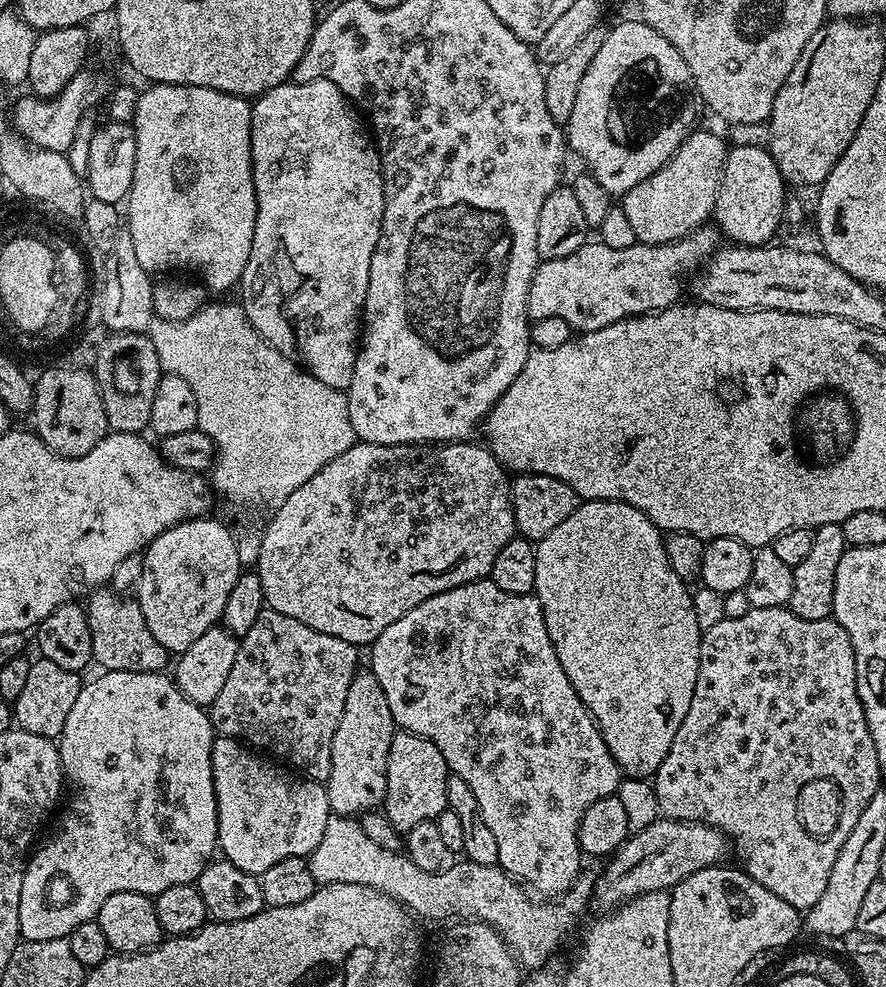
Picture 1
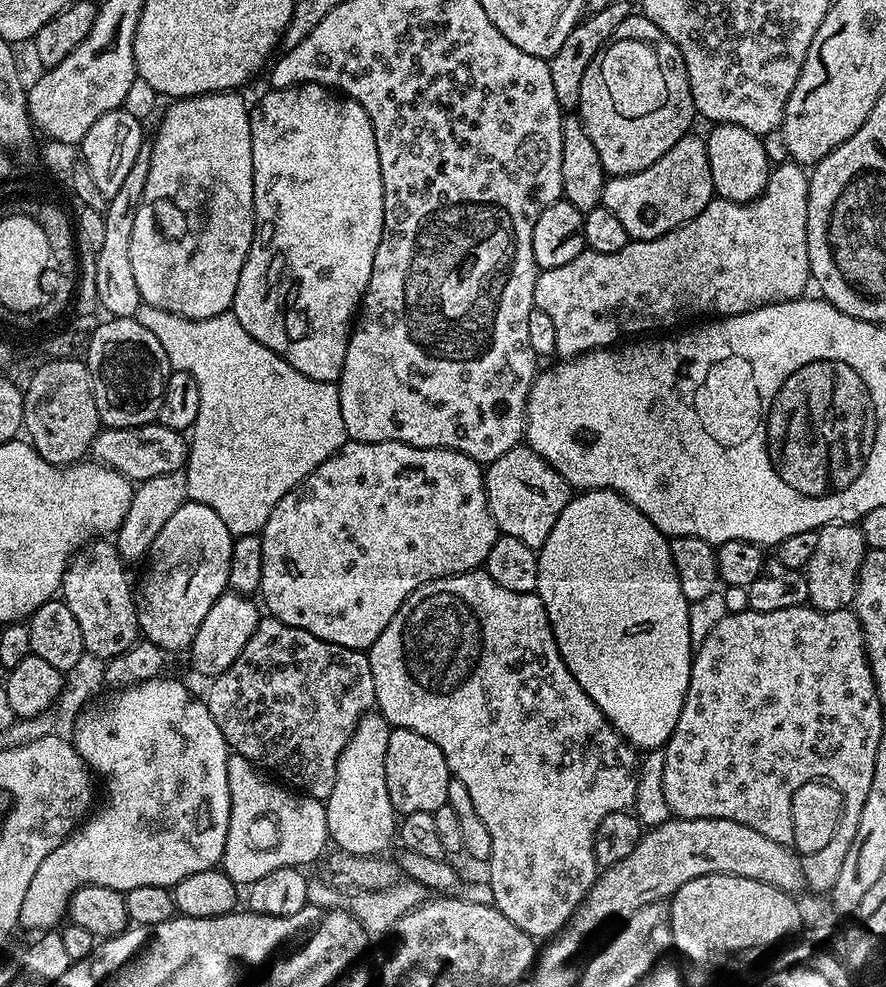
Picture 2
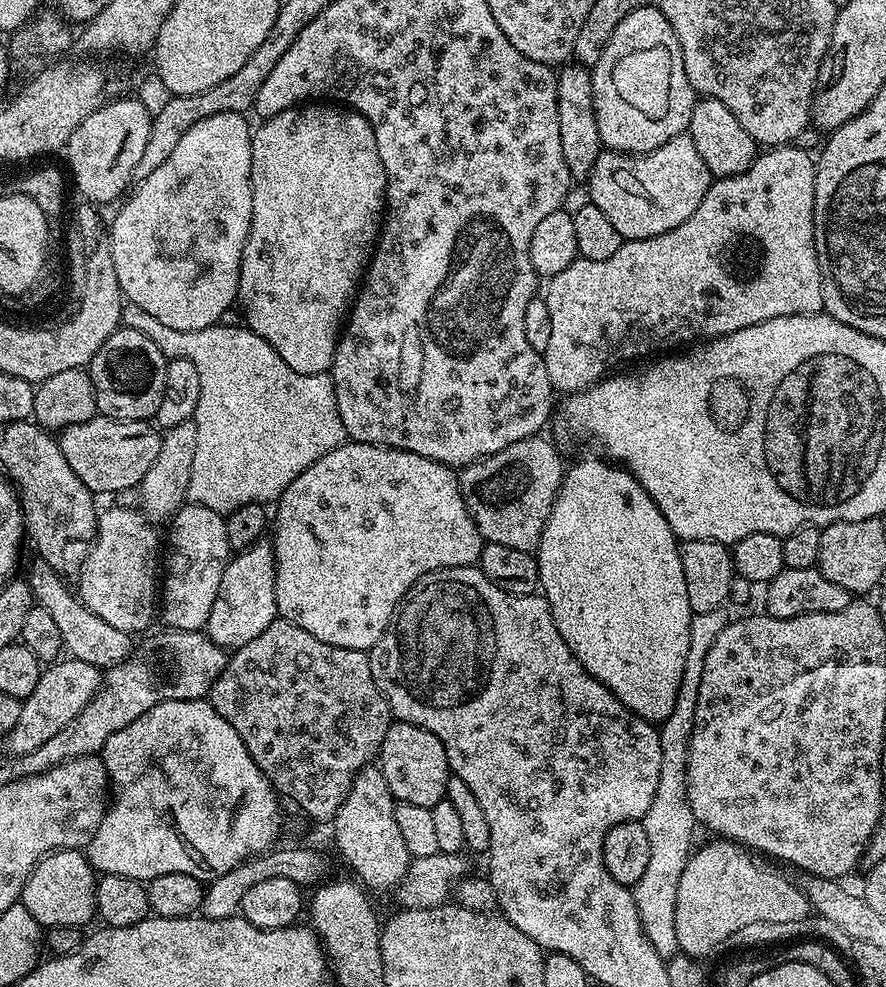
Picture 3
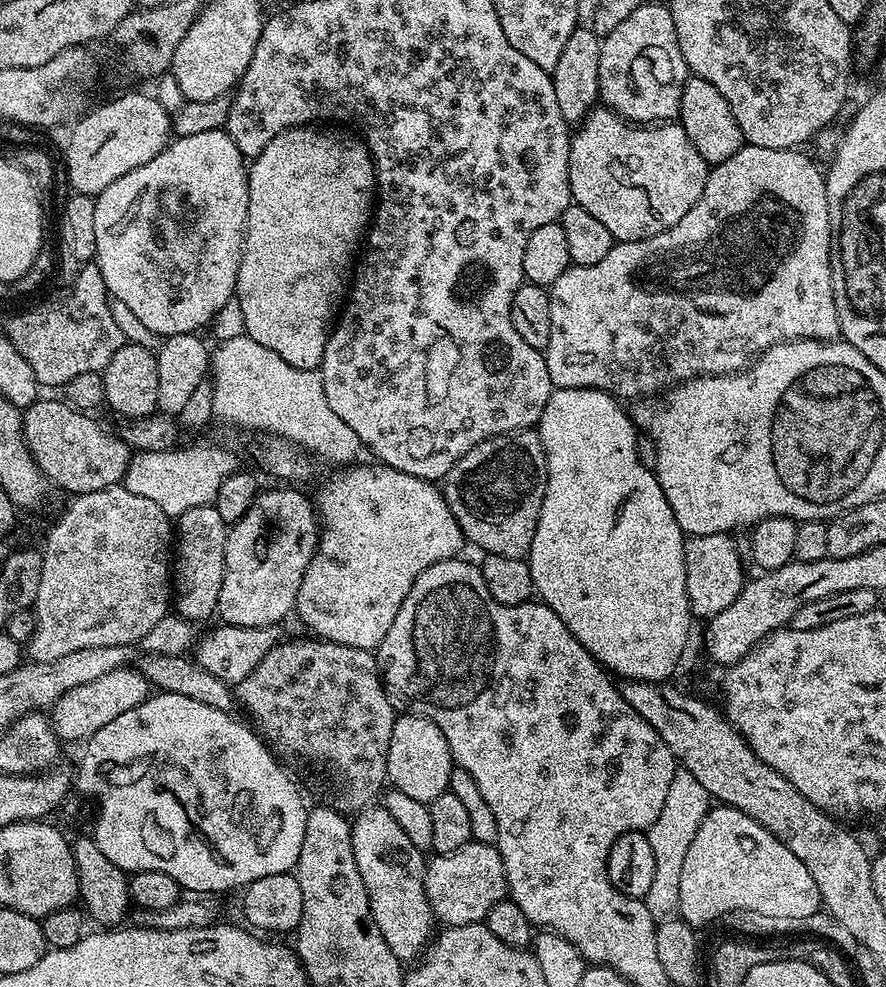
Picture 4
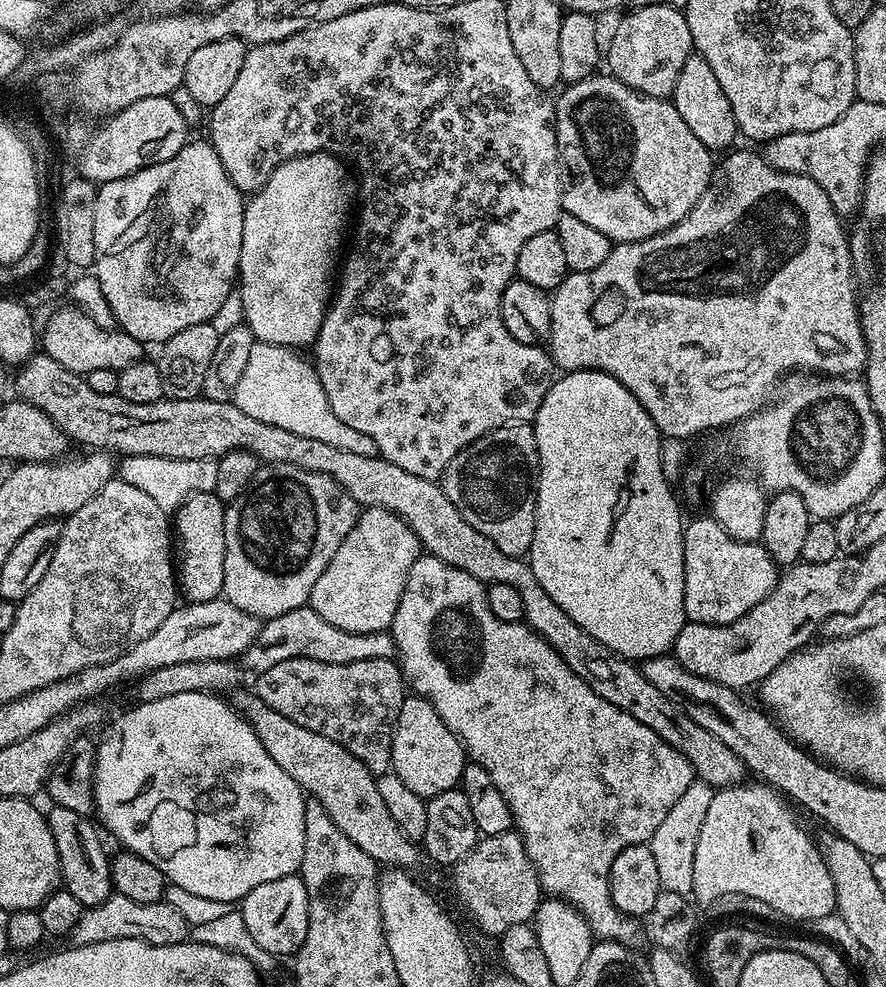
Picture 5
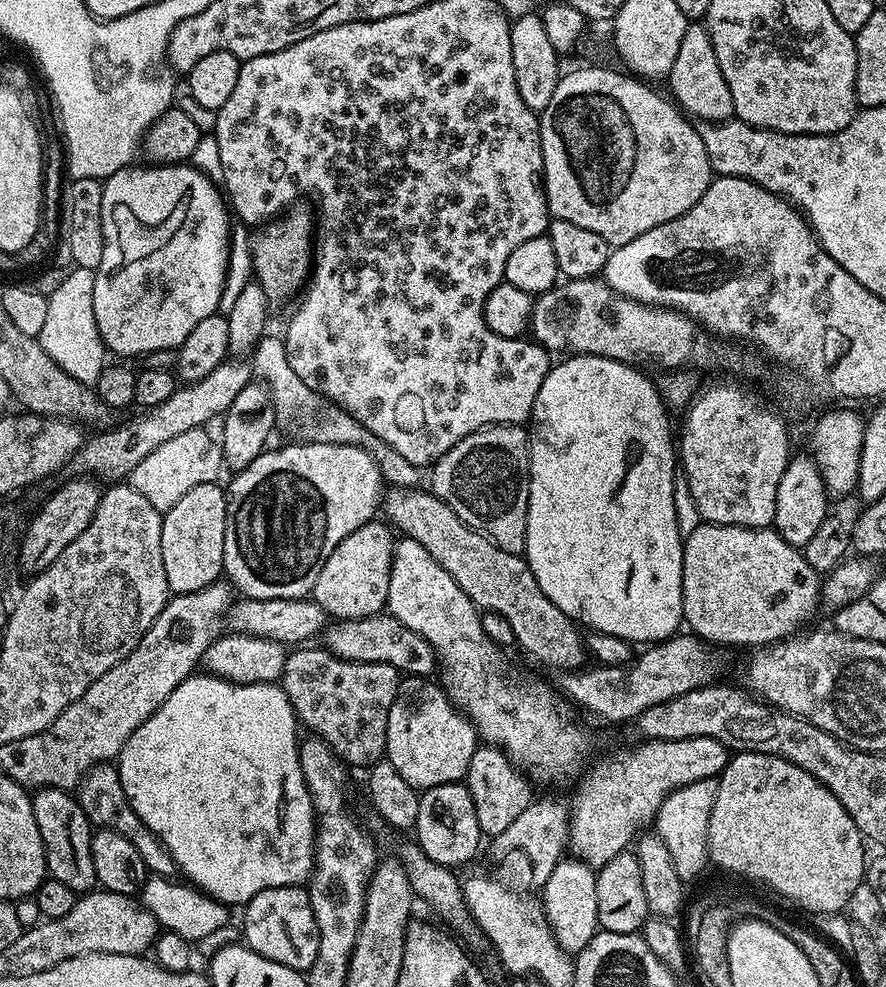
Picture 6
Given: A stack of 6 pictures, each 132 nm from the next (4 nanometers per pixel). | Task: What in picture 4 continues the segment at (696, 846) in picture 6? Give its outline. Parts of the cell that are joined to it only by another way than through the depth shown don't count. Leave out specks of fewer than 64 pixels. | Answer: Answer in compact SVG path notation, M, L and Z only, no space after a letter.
M677 767L674 782L670 782L670 791L666 793L666 802L662 805L662 814L658 814L646 832L650 847L654 850L654 883L642 899L652 919L657 922L675 917L680 911L678 886L682 879L682 865L690 850L690 842L694 842L694 834L698 834L698 826L702 826L702 818L706 818L709 807L710 797L698 783L698 778L694 778L690 770Z

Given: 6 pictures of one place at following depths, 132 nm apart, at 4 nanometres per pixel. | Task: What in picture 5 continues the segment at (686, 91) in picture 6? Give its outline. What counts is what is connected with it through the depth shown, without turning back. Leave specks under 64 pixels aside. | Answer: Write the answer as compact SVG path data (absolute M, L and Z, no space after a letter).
M693 54L686 58L686 62L682 62L682 70L678 70L678 82L670 99L678 114L682 114L682 122L686 122L686 127L694 133L694 138L698 138L698 142L702 142L702 146L706 146L709 152L720 154L735 145L732 143L738 140L738 129L734 110L730 110L726 93L722 91L718 77L714 70L710 70L706 58Z

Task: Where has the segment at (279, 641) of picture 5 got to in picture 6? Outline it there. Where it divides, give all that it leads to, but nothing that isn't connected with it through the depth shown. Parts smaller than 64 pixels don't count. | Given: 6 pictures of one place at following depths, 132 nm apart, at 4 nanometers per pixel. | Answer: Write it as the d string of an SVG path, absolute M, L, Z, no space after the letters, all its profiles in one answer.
M387 611L357 620L329 623L322 633L322 647L339 660L389 664L394 666L397 672L409 676L428 678L433 675L432 671L435 673L438 668L432 643L422 638L422 634L414 634L414 630L402 626L402 622L398 622L398 618L394 618Z

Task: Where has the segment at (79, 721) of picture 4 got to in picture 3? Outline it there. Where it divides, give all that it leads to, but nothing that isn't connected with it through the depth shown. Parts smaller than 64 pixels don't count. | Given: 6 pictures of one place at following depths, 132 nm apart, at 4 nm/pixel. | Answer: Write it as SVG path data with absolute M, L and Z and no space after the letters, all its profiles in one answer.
M61 658L49 663L40 673L34 694L30 694L21 703L18 722L14 722L14 730L8 732L6 743L12 751L11 755L17 757L30 754L38 750L42 742L54 738L58 730L70 726L70 722L74 722L74 718L78 718L78 714L82 714L82 710L94 698L101 683L101 669L95 668L90 662Z

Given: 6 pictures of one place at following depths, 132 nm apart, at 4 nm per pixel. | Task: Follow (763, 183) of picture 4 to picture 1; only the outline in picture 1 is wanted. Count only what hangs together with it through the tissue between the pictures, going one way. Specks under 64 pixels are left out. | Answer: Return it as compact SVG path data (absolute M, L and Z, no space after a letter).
M705 226L703 228L696 228L689 236L683 236L680 240L675 240L669 244L642 244L637 242L634 246L630 246L626 250L613 250L610 246L599 242L586 242L578 250L574 250L574 254L566 254L566 258L554 258L553 260L545 260L536 265L536 273L530 282L530 294L528 295L528 314L532 320L541 320L547 316L560 316L562 322L566 322L577 333L593 332L594 330L602 330L602 326L610 326L619 320L625 320L628 316L645 316L647 312L657 312L663 308L670 307L671 304L677 303L681 299L680 287L685 287L686 280L683 276L691 277L693 272L716 251L718 245L721 243L722 236L715 227Z

